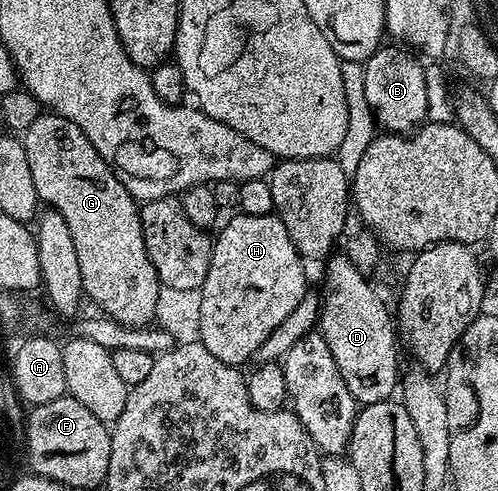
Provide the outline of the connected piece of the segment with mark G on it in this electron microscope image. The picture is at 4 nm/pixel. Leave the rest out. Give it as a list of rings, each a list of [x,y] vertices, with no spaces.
[[[51,111],[41,112],[40,117],[30,123],[22,140],[26,160],[30,163],[30,176],[34,178],[34,191],[45,206],[57,209],[62,219],[66,219],[66,227],[70,227],[70,239],[74,239],[74,252],[78,254],[84,297],[92,300],[103,316],[111,317],[118,324],[130,328],[151,326],[161,284],[146,251],[136,198],[128,194],[114,170],[105,163],[102,155],[98,155],[98,151],[94,151],[90,139],[86,139],[84,132],[70,123],[70,119]]]

